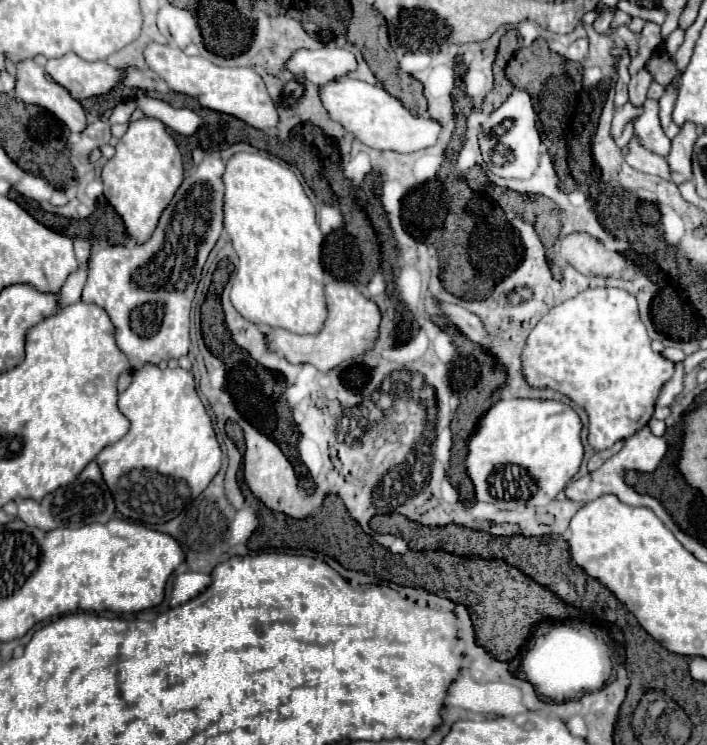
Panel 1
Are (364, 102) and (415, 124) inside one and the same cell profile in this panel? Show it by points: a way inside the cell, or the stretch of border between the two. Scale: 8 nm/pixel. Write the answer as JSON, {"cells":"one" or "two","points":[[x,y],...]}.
{"cells":"one","points":[[389,119]]}

